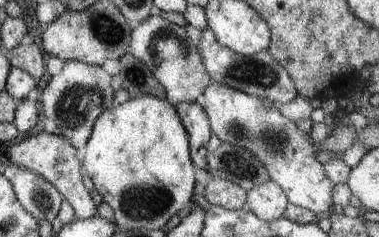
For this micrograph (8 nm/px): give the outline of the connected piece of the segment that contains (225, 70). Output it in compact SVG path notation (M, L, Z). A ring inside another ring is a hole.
M210 28L202 30L197 50L212 82L227 85L259 98L269 99L270 102L277 105L287 104L299 95L293 79L288 75L284 66L280 65L280 62L276 61L267 51L246 57L236 54L231 49L220 45Z

